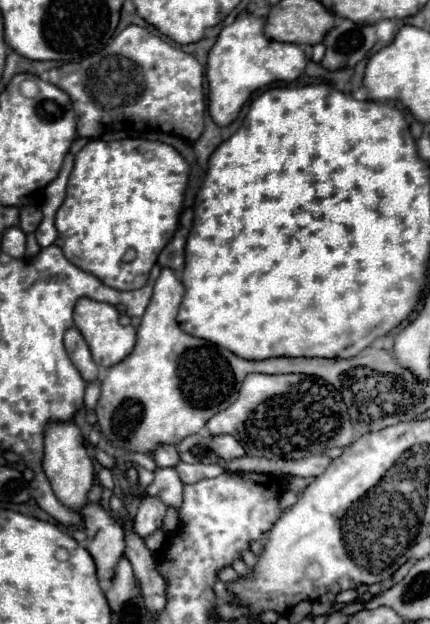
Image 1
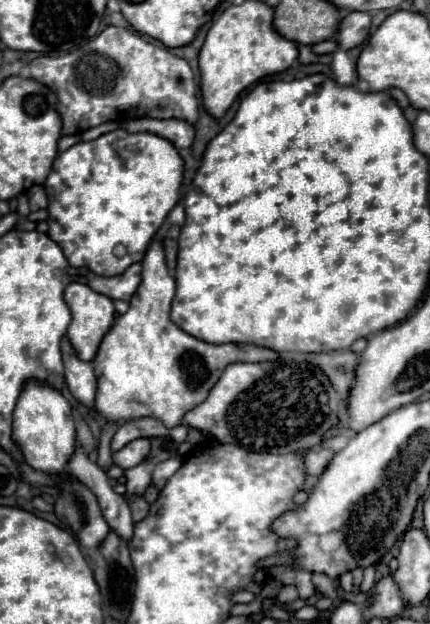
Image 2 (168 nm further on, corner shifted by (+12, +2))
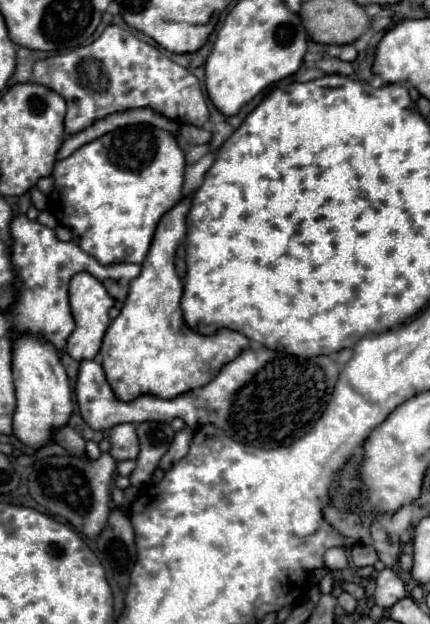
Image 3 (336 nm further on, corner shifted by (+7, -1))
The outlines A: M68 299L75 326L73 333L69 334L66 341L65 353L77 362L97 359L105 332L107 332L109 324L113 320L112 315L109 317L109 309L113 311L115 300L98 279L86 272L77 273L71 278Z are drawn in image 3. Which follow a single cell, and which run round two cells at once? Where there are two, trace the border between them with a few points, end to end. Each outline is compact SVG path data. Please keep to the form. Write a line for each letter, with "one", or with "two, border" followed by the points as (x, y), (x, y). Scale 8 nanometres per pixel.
A: one

